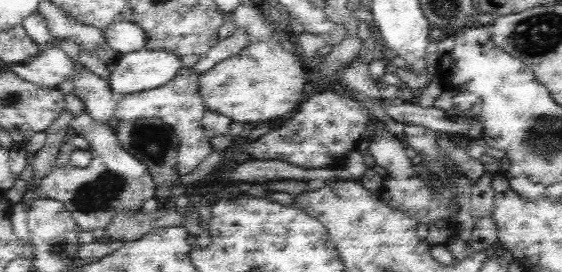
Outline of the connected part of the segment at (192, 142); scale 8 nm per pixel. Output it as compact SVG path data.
M184 66L175 79L171 79L169 83L157 89L121 95L116 105L114 118L118 123L135 123L135 121L155 118L168 125L179 139L178 171L183 176L191 173L212 153L210 138L203 134L202 119L205 112L206 108L198 90L198 77Z

